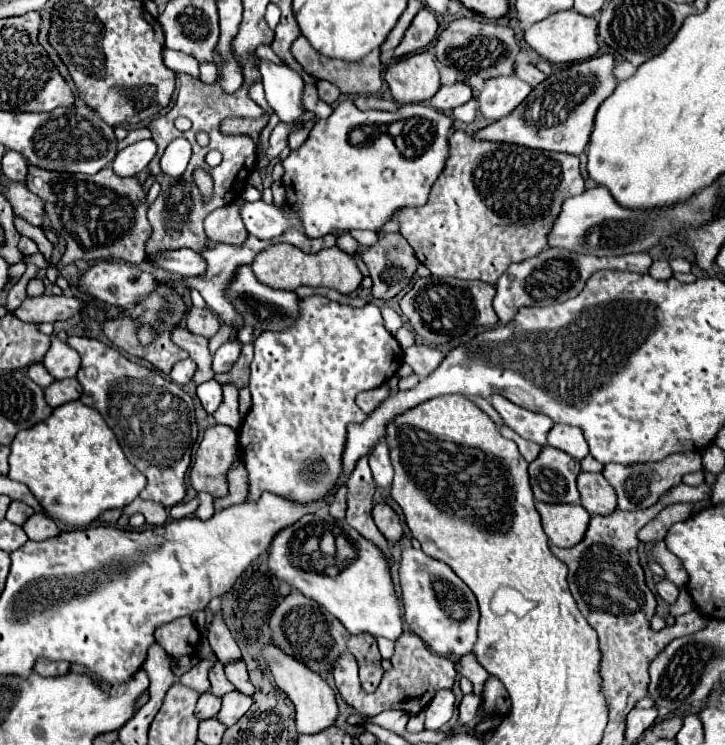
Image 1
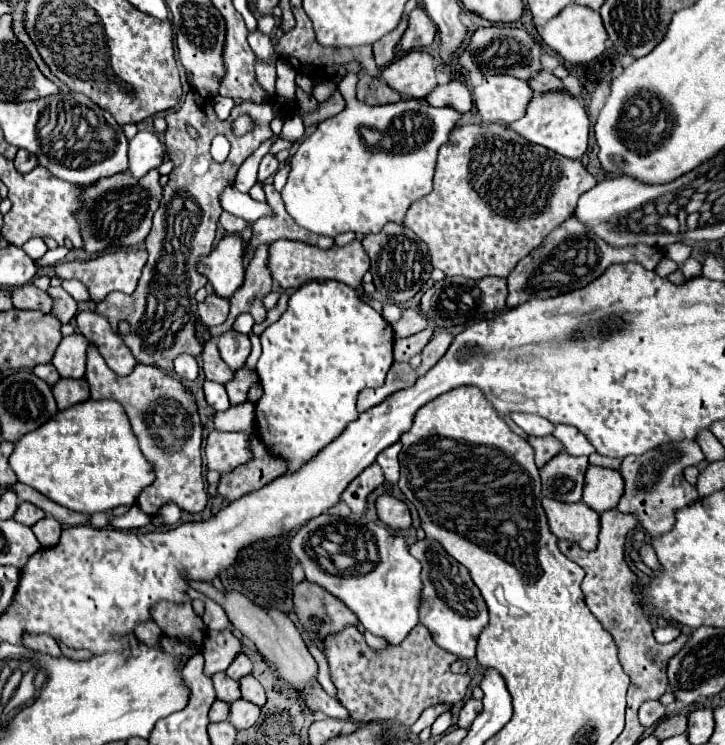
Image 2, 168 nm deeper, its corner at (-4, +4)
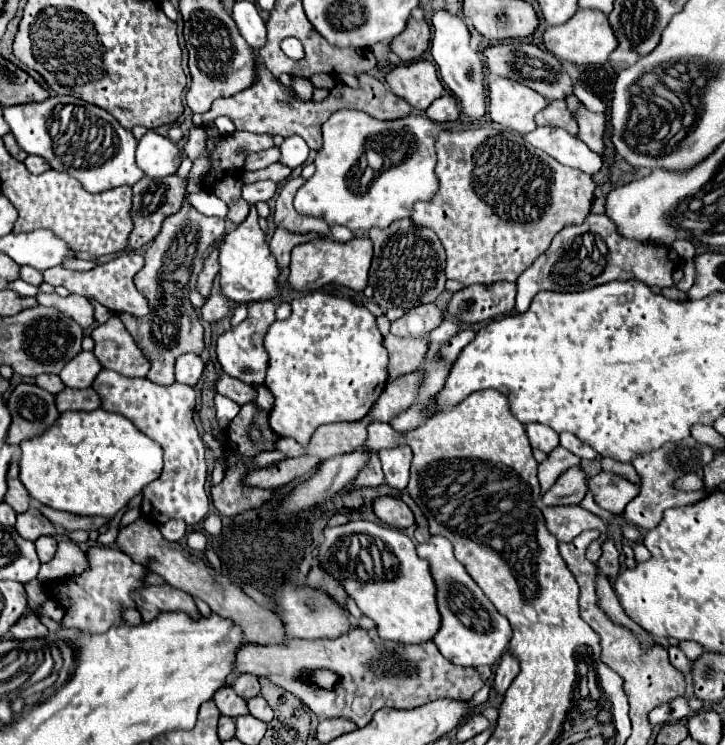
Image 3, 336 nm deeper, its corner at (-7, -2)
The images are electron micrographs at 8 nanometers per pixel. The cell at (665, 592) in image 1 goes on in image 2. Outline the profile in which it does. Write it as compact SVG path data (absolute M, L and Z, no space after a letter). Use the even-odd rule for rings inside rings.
M644 545L644 547L640 549L640 555L642 555L642 561L644 561L650 569L654 569L654 571L660 571L660 569L662 569L662 567L660 567L660 561L658 561L654 549L652 549L652 545Z

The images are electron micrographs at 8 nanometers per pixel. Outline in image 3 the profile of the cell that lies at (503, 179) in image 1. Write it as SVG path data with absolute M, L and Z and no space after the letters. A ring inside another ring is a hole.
M479 127L479 129L467 129L467 131L443 131L439 137L437 137L437 143L435 143L435 149L437 149L437 177L439 177L439 191L429 199L429 201L417 201L413 205L413 221L417 225L423 225L423 227L431 227L445 251L447 251L447 277L449 279L457 279L465 285L475 285L475 283L481 283L481 285L491 285L491 283L497 283L497 281L517 281L517 277L543 253L547 251L547 247L551 245L553 237L567 225L579 225L583 223L583 219L589 215L591 211L591 201L593 201L593 191L595 191L595 183L591 179L591 175L579 171L579 169L573 169L573 167L565 167L561 163L557 163L555 159L551 159L547 153L539 151L537 147L531 147L523 135L519 133L511 133L511 131L497 131L497 129L491 129L491 127Z

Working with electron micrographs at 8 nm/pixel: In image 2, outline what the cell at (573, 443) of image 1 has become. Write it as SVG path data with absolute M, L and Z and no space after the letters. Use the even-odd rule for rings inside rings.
M556 425L552 435L556 435L556 439L564 445L564 449L570 455L590 455L594 451L592 445L588 443L588 439L570 425Z

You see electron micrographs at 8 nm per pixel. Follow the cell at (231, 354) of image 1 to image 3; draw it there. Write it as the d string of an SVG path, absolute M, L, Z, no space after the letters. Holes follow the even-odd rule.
M271 301L251 303L247 319L217 339L217 357L219 357L223 371L229 377L239 379L247 385L263 385L265 383L269 355L263 347L263 337L267 335L267 329L273 321L275 321L275 303L271 303Z

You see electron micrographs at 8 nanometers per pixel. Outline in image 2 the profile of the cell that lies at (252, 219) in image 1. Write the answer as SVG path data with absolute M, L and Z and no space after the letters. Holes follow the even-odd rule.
M226 187L220 195L220 203L222 203L224 211L228 211L236 217L242 217L248 223L254 223L262 217L272 217L274 215L274 211L268 203L254 201L248 193L238 191L236 187Z

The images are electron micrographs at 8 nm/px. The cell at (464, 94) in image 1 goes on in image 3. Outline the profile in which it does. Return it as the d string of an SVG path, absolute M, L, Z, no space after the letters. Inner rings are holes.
M443 95L437 101L433 101L425 113L435 123L447 123L447 121L457 121L461 111L457 101L451 95Z

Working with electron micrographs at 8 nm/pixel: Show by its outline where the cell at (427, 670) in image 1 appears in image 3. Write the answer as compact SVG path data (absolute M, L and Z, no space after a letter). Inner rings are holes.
M355 627L349 635L343 635L339 639L317 639L317 641L291 639L287 643L269 645L269 647L249 643L239 649L237 671L251 673L255 677L269 677L275 685L297 695L307 707L311 707L315 715L347 717L357 727L365 727L371 721L373 713L383 707L415 709L423 703L441 697L471 699L483 687L483 681L475 669L453 665L439 653L433 641L407 647L405 659L413 669L411 675L383 675L383 663L381 663L383 651L375 635L378 635L376 629L367 631ZM313 669L329 669L339 675L339 681L331 691L319 689L311 683L303 683L301 671L313 671Z

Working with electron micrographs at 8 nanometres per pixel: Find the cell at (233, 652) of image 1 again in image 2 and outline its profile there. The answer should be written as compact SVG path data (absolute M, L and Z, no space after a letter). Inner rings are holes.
M238 653L238 655L236 655L236 661L232 661L232 665L226 669L226 675L238 681L240 677L248 675L250 671L252 671L252 661L248 659L246 653Z

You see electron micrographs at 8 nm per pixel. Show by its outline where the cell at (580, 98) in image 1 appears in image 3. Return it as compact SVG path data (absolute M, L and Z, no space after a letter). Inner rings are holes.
M537 127L525 135L525 141L545 151L561 165L577 167L589 175L597 173L603 165L601 157L595 155L579 137L573 137L559 127Z

